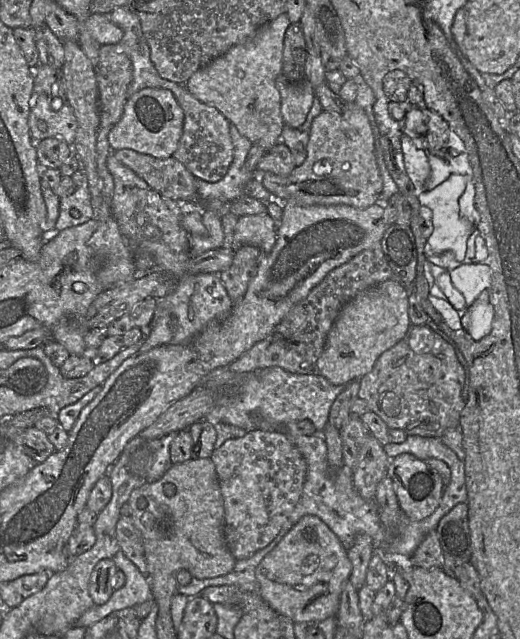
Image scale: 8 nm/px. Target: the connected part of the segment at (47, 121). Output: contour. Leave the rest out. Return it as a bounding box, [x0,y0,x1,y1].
[29,94,77,146]

